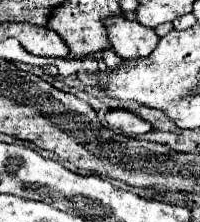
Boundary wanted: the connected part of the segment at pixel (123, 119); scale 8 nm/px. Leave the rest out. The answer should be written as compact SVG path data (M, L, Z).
M113 109L105 115L105 121L109 123L111 129L117 129L125 135L141 135L141 133L149 133L153 127L141 119L135 113L129 113L127 109Z

